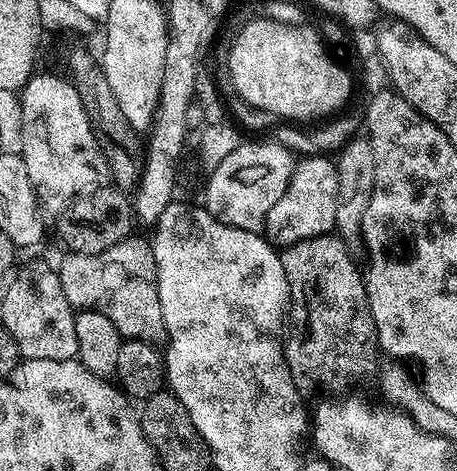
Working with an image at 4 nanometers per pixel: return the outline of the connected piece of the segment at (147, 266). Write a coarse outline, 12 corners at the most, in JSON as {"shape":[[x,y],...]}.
{"shape":[[130,236],[58,265],[73,310],[124,339],[167,338],[154,251]]}

